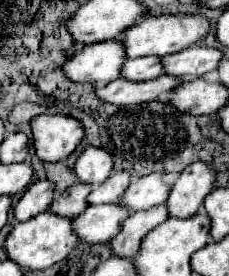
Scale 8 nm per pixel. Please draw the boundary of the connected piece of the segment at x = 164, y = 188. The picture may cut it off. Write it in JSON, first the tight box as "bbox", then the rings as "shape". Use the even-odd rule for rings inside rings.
{"bbox":[120,172,170,210],"shape":[[[152,172],[148,176],[142,176],[140,180],[132,182],[124,196],[120,198],[122,204],[136,210],[146,210],[156,204],[164,204],[168,198],[170,186],[164,182],[164,172]]]}

